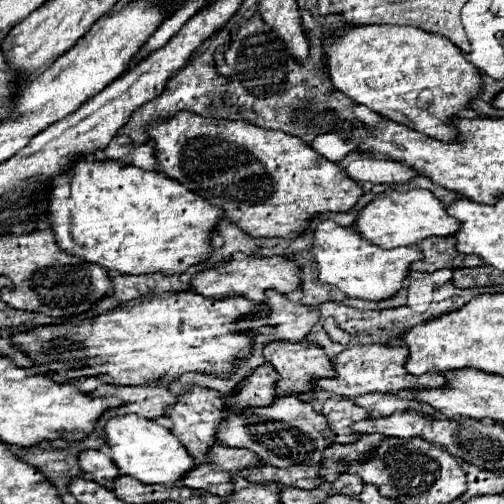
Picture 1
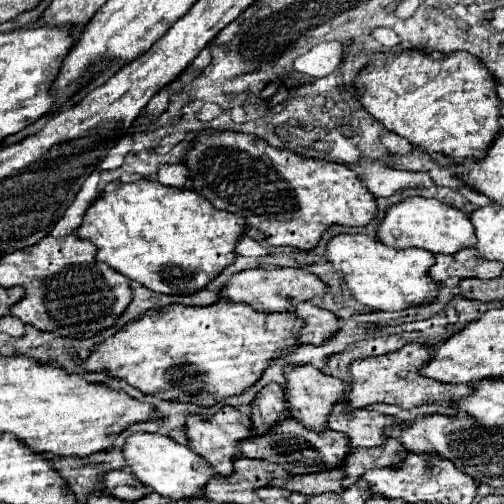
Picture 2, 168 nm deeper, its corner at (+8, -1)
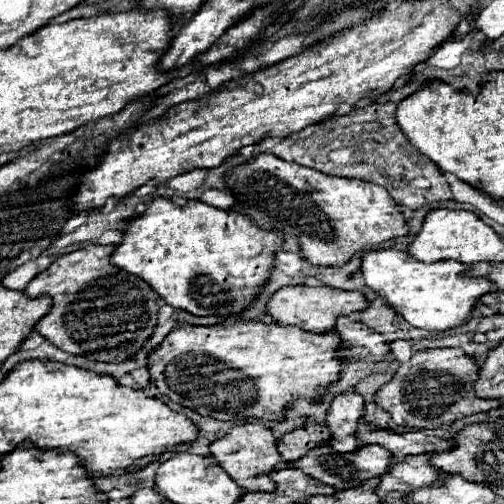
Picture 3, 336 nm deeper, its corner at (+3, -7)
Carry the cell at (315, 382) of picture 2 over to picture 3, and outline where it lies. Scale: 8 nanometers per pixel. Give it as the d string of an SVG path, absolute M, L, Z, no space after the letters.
M343 393L337 395L331 403L331 411L327 415L327 427L333 433L331 447L339 453L357 451L361 447L361 441L355 439L359 421L363 419L365 401L359 393Z

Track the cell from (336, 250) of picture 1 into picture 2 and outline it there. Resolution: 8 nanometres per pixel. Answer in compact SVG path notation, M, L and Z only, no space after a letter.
M334 235L326 245L326 259L346 281L352 295L370 309L402 311L436 297L436 283L428 277L434 255L426 249L392 249L368 235Z

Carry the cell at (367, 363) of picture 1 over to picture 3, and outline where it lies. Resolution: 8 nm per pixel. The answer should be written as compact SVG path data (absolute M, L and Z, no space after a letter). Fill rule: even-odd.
M425 349L415 351L413 357L399 365L395 377L379 389L375 401L381 409L391 413L393 421L411 429L437 429L447 427L463 415L485 413L491 409L499 409L501 401L497 399L481 399L475 393L479 365L475 359L469 359L465 351L459 349ZM465 403L467 407L457 407Z

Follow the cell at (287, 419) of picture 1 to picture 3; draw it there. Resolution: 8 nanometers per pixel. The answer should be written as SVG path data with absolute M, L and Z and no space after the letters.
M325 445L325 447L311 449L309 455L305 455L303 459L299 459L295 463L291 463L291 467L299 467L305 473L313 475L313 479L317 479L321 483L327 483L327 485L331 485L331 487L335 487L335 489L341 491L341 489L359 487L367 479L381 477L389 469L389 463L393 463L393 453L387 451L381 445L363 445L359 451L349 453L349 455L335 453L329 445Z

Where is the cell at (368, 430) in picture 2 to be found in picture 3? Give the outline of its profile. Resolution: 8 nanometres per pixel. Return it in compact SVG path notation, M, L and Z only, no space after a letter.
M361 423L357 431L357 439L361 439L365 445L377 443L389 449L397 459L403 459L405 455L421 455L421 453L441 453L453 449L453 439L441 439L419 431L409 433L395 433L389 429L373 429L367 423Z

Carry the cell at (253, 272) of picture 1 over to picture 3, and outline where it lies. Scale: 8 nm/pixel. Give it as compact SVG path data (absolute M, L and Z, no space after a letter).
M295 285L283 287L277 291L269 301L269 315L279 325L295 325L303 331L311 333L327 333L333 331L337 319L355 311L363 311L369 307L369 301L359 291L341 291L333 287L309 287L309 285Z

